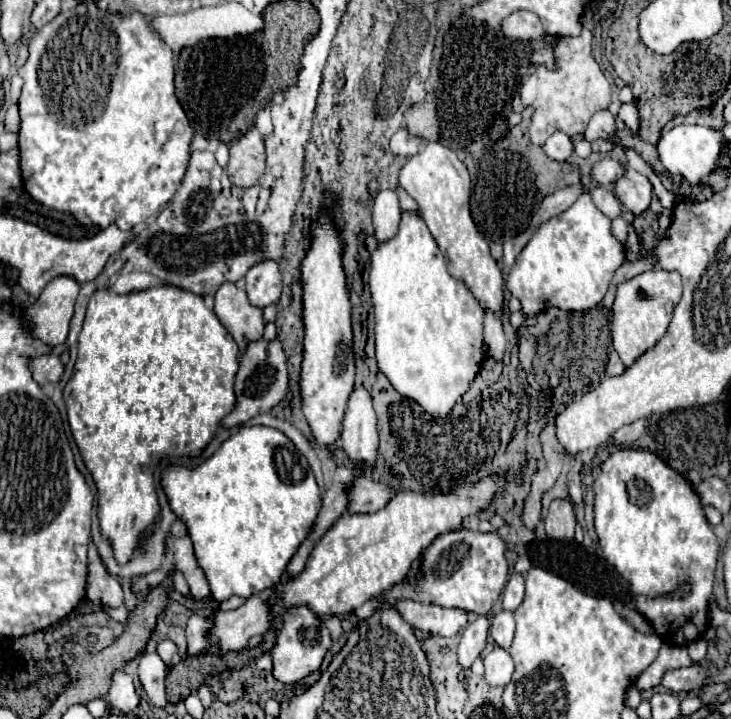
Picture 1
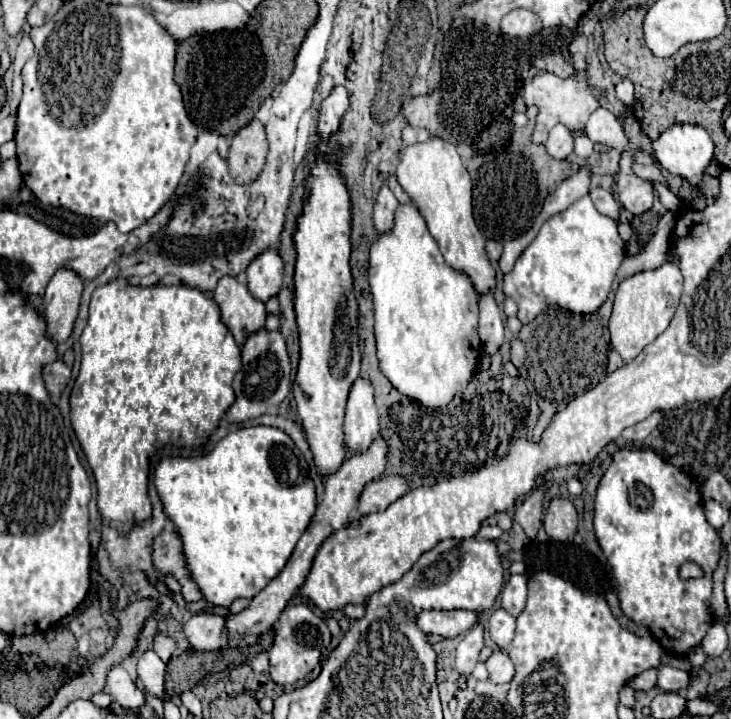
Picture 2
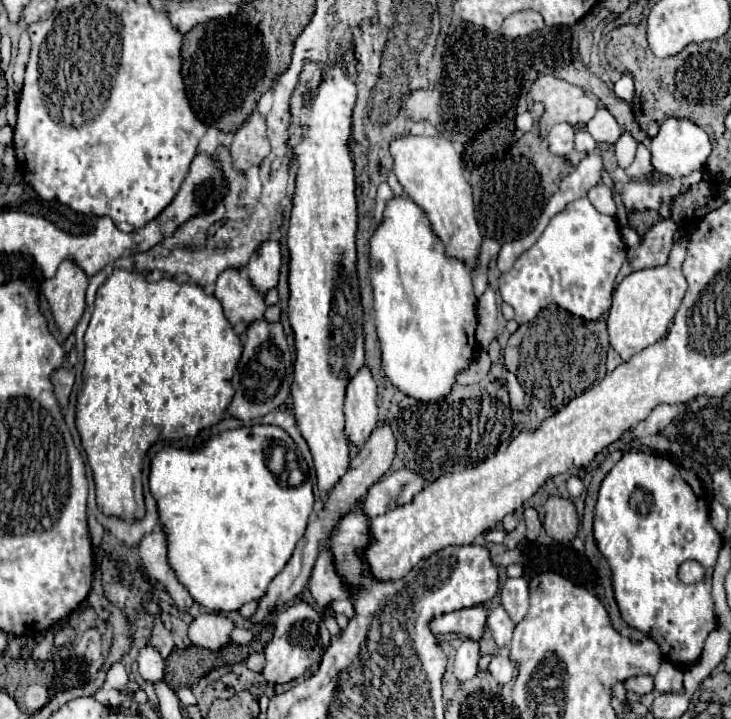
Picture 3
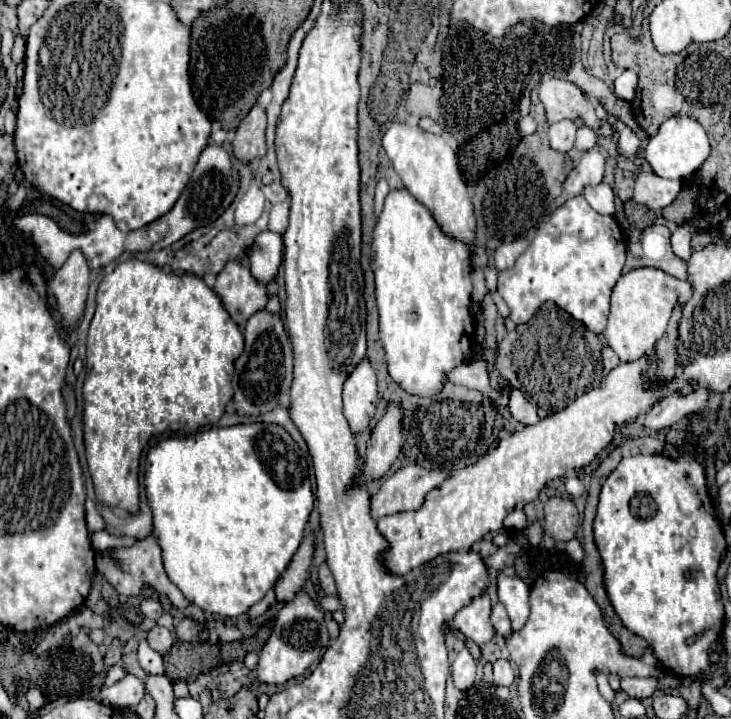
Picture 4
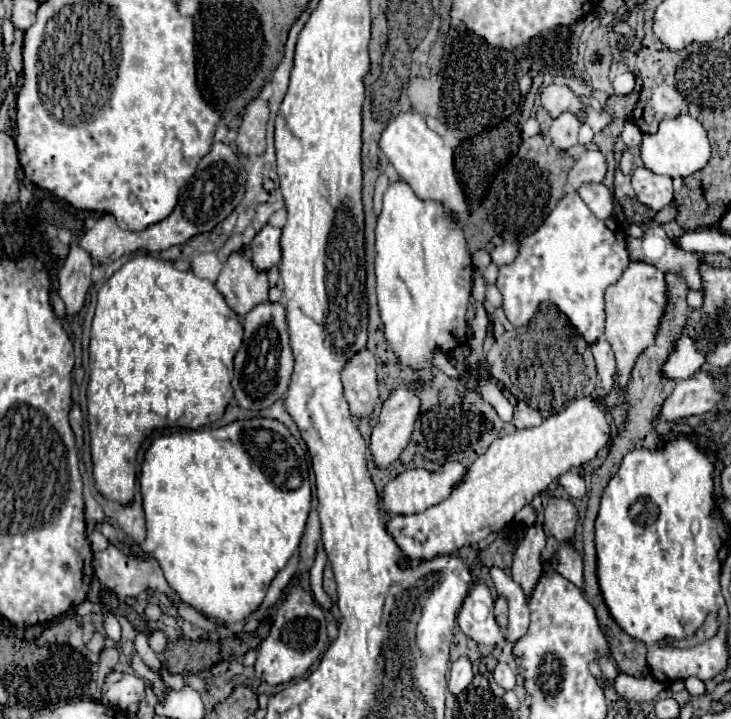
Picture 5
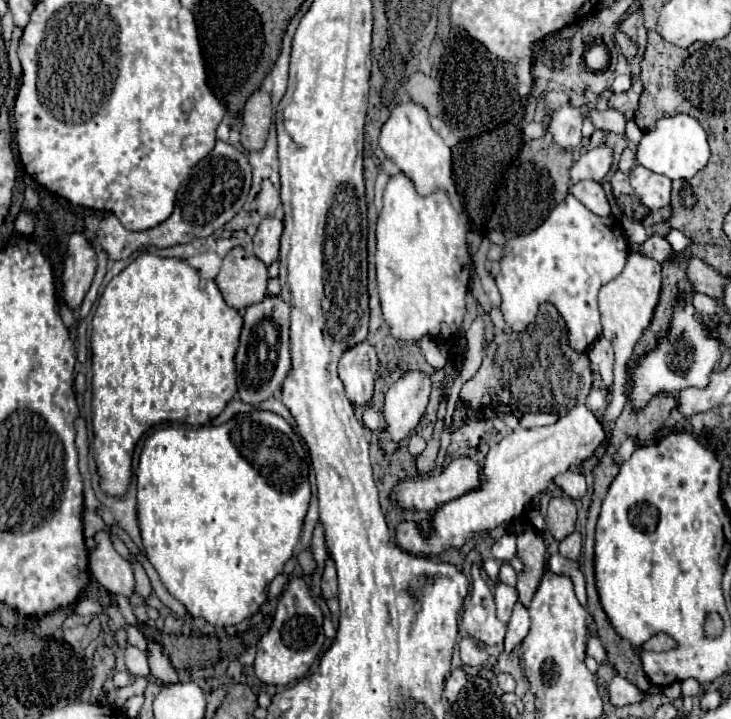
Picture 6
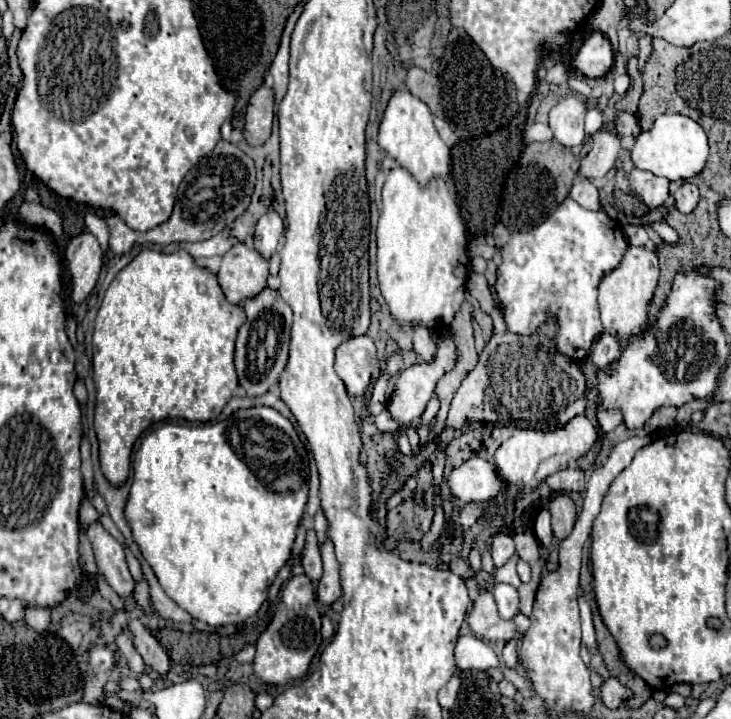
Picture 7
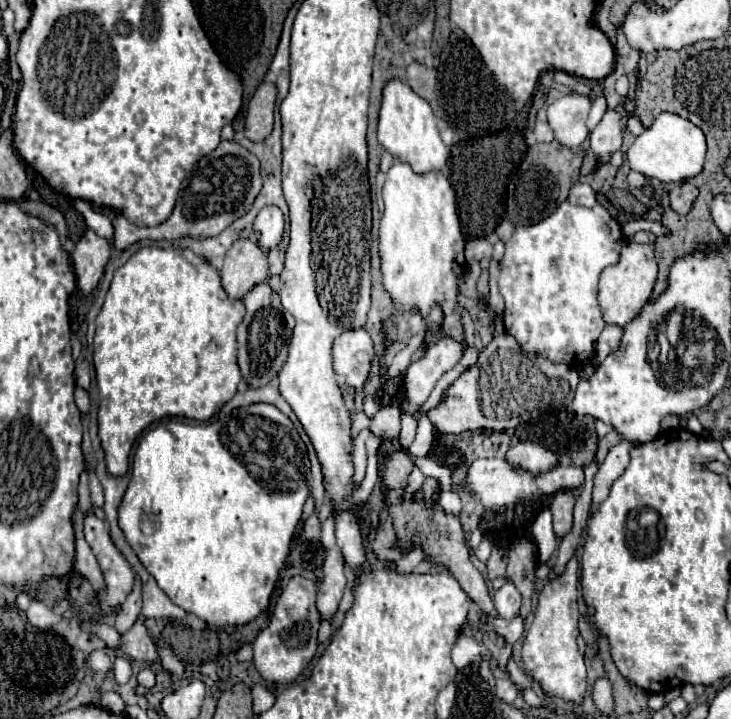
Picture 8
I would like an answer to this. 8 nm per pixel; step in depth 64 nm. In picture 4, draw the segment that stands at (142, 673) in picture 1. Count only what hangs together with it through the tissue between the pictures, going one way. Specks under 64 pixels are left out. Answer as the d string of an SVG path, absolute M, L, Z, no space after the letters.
M140 640L138 662L146 674L164 674L164 662L158 652L154 652L146 640Z

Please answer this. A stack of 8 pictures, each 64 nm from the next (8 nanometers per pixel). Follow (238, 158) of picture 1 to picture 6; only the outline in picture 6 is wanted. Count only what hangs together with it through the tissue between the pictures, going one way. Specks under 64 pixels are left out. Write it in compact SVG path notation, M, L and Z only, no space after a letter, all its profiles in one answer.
M256 90L244 108L242 116L244 128L242 128L242 146L246 150L262 150L264 142L268 138L268 130L272 124L272 102L270 94L264 90Z

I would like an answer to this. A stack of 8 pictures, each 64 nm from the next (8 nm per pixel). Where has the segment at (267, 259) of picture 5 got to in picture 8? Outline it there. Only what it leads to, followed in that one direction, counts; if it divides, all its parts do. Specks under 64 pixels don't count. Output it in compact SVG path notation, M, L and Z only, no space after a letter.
M264 206L254 220L254 234L262 250L270 250L280 244L284 234L284 214L278 206Z

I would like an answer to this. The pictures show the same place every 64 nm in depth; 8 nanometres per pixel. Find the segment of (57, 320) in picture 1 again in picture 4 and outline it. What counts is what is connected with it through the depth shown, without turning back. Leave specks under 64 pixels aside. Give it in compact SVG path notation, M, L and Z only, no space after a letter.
M74 250L56 276L48 282L48 294L56 296L62 322L72 328L84 312L86 294L90 286L88 260L80 250Z

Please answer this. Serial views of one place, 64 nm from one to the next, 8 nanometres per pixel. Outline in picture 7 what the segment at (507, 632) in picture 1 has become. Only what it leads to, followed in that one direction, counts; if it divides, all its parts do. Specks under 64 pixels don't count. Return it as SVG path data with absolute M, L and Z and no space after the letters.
M496 584L494 588L494 600L498 604L498 614L504 620L512 620L520 612L520 602L518 602L518 590L510 584Z

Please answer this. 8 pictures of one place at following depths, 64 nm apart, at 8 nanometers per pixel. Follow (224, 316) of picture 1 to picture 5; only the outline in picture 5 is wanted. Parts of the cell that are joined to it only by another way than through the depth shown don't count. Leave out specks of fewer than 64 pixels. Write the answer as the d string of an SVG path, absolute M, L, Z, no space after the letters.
M232 252L216 280L216 288L226 304L244 318L256 304L268 300L268 278L264 270L256 270L252 260L242 252Z

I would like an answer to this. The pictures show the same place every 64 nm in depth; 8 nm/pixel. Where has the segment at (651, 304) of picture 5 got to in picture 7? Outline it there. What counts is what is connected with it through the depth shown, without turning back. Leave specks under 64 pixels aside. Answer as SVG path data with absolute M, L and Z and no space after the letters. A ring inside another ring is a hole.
M628 246L618 268L606 274L600 282L600 316L606 332L616 332L620 336L620 346L624 348L630 334L640 332L648 320L648 304L652 300L654 288L658 284L658 258L654 246ZM600 412L598 414L598 424L600 424L600 430L606 434L610 430L614 430L618 424L620 424L620 412Z

